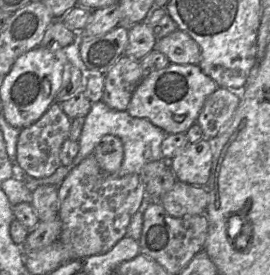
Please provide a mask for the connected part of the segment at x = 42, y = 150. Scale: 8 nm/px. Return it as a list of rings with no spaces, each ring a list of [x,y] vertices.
[[[54,102],[38,121],[21,130],[17,142],[16,166],[26,177],[46,178],[62,165],[60,153],[64,142],[69,139],[71,122],[61,105]]]

